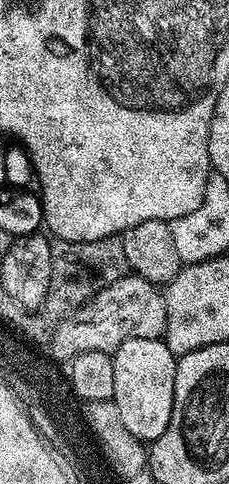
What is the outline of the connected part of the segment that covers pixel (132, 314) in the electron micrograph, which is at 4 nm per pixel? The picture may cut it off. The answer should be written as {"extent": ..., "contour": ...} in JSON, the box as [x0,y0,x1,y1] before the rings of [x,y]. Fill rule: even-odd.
{"extent":[54,274,167,362],"contour":[[[134,274],[121,277],[113,286],[101,290],[84,308],[79,309],[67,331],[57,334],[54,359],[70,362],[85,350],[101,350],[114,354],[121,342],[133,338],[160,339],[167,330],[167,298],[160,285]]]}

